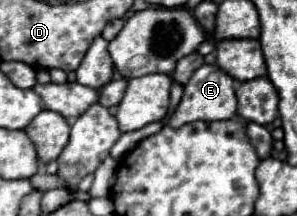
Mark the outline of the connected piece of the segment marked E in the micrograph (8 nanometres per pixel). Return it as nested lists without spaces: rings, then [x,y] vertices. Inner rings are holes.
[[[204,64],[202,68],[198,68],[190,82],[184,86],[184,96],[178,104],[178,108],[174,110],[174,114],[168,116],[166,124],[172,126],[172,128],[180,128],[188,122],[196,122],[196,120],[204,120],[204,122],[210,122],[210,120],[228,120],[236,114],[236,94],[234,94],[234,88],[232,88],[232,78],[220,70],[218,66],[210,66],[210,64]]]

